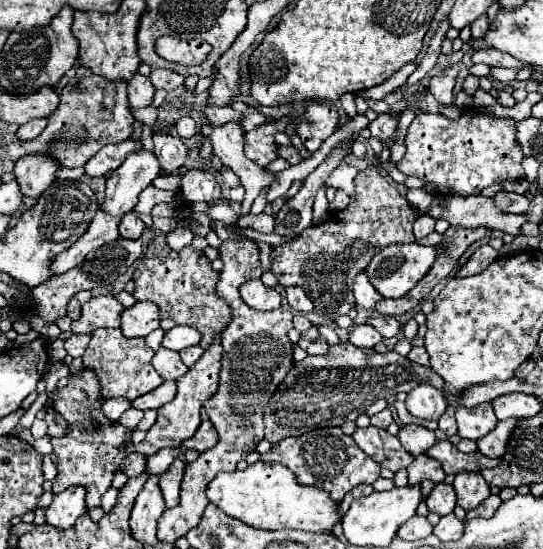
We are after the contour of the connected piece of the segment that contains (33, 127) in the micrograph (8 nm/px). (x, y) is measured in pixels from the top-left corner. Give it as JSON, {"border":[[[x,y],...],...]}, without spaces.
{"border":[[[34,119],[34,121],[26,123],[26,125],[22,125],[22,127],[16,131],[16,135],[18,135],[20,141],[30,141],[30,139],[38,137],[38,135],[44,131],[44,127],[46,127],[46,119]]]}

